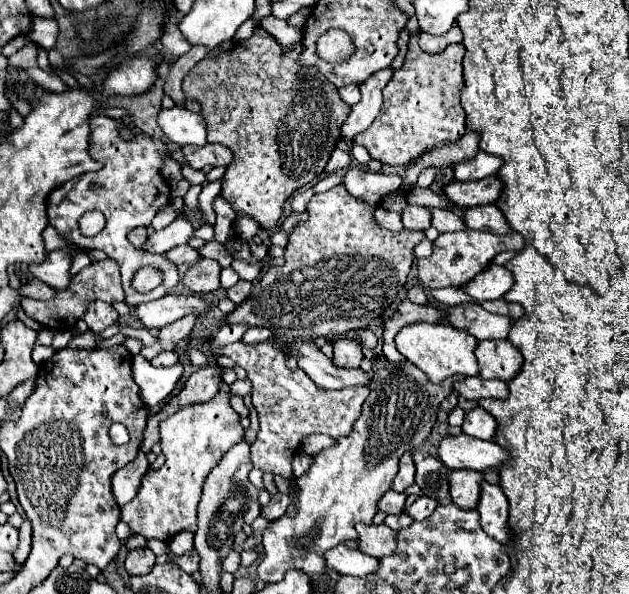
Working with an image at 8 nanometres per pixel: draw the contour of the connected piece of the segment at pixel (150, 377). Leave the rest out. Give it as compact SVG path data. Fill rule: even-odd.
M141 354L133 356L133 378L141 388L141 398L147 406L155 406L165 400L177 386L183 374L183 364L177 362L169 368L155 368Z

